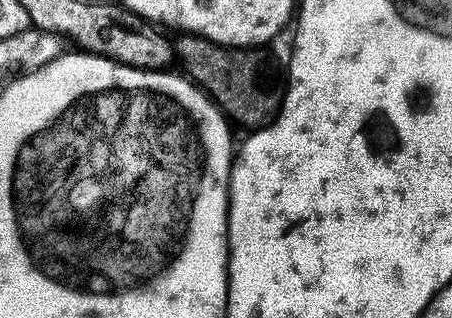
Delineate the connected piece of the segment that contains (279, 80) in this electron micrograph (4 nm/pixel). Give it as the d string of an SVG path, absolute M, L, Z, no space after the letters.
M183 33L175 37L172 50L182 61L181 69L201 89L210 95L227 119L239 122L246 128L261 128L270 125L282 109L282 97L286 94L284 70L269 54L269 49L256 46L222 46L202 38L199 34Z

